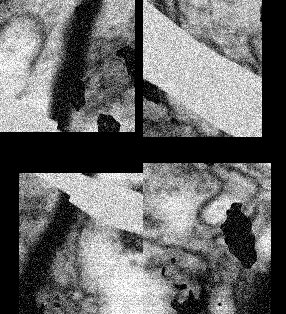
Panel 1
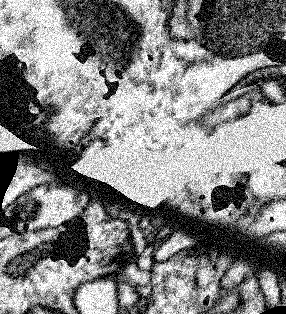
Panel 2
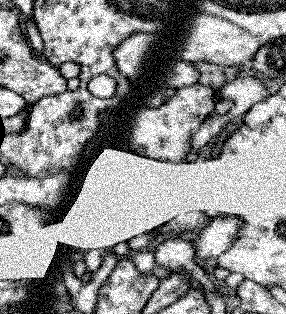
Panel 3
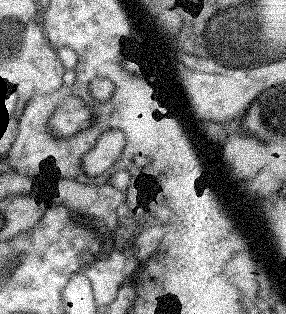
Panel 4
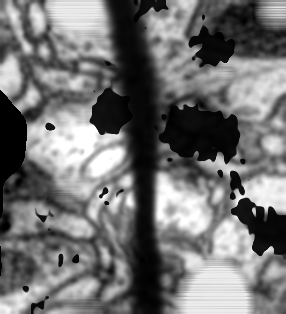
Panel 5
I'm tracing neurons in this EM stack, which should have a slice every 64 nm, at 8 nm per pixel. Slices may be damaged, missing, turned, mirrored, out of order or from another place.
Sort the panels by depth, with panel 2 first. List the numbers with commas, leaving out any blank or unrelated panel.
2, 4, 3, 1, 5

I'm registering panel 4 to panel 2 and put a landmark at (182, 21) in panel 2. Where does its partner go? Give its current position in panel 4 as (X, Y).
(184, 41)

